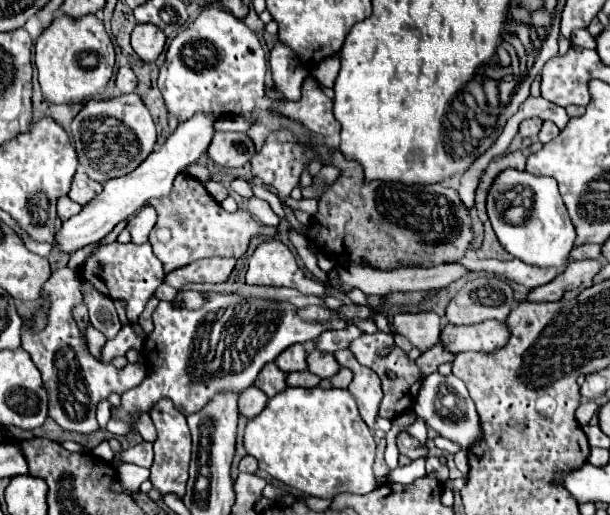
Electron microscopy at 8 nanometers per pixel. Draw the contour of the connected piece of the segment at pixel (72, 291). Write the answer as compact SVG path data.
M70 268L54 270L50 280L44 284L48 296L50 296L50 312L48 312L48 326L42 330L42 336L30 336L26 332L26 324L22 330L22 348L30 352L34 364L38 366L44 388L50 396L48 404L48 416L54 418L64 430L90 434L98 430L96 422L96 404L98 400L106 398L110 392L126 392L126 388L132 388L140 384L146 377L145 366L139 362L128 363L125 368L117 369L112 364L103 364L96 360L88 346L86 338L78 326L78 322L72 316L74 306L80 304L82 292L80 292L80 274L72 272Z

